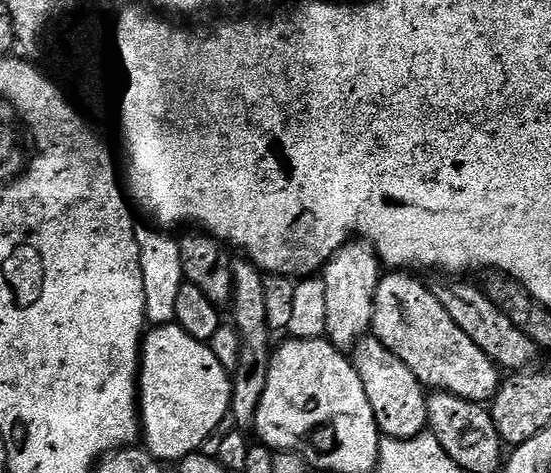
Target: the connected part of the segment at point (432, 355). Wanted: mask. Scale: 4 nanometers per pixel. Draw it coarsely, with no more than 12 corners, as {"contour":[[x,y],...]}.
{"contour":[[400,269],[372,338],[422,387],[488,404],[502,372]]}

